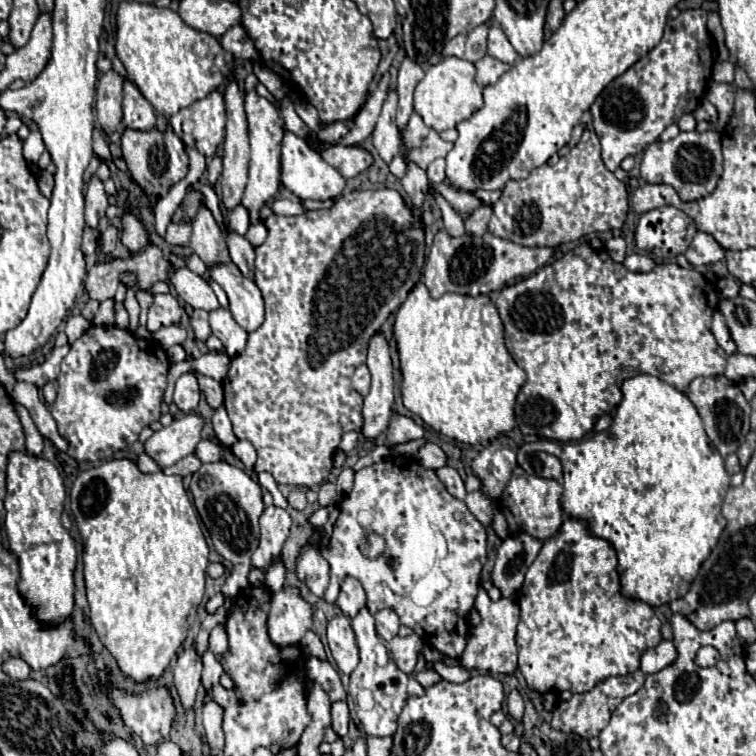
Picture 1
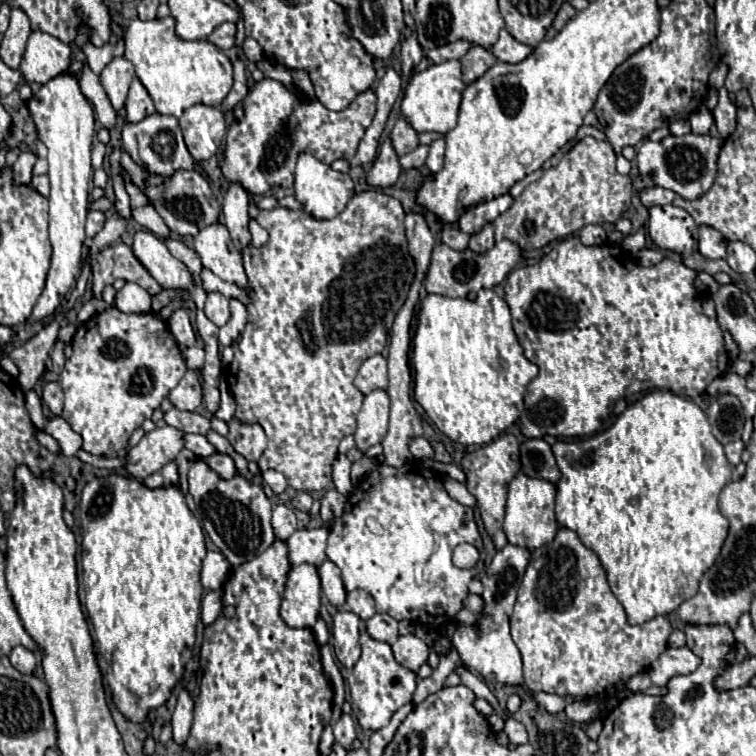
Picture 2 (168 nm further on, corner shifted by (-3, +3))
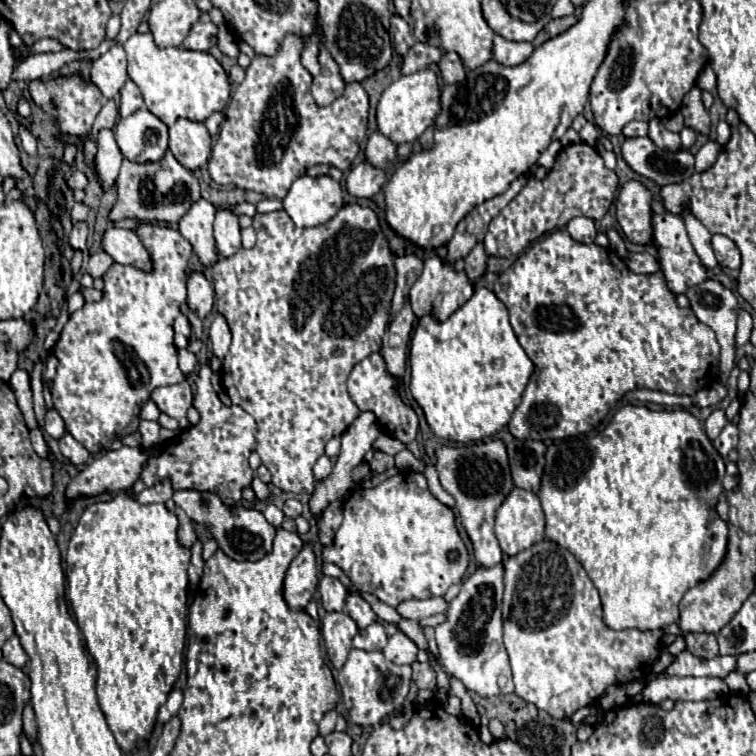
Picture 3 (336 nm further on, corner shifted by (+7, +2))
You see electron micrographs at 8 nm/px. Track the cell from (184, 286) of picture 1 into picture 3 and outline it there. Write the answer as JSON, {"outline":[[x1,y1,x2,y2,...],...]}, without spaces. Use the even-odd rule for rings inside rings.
{"outline":[[110,228,104,234,104,250,118,262,126,266,140,268,144,272,152,270,152,260,148,256,148,250,140,242,134,230,124,230,124,228]]}

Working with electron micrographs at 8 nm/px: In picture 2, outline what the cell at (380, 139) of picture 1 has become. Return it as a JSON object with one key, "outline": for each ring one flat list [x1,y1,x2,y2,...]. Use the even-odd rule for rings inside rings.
{"outline":[[382,143,376,161,372,163,372,169,366,175,368,185,372,187,390,187,398,181,402,167,398,163,398,157,394,155,394,149,390,147,390,143]]}

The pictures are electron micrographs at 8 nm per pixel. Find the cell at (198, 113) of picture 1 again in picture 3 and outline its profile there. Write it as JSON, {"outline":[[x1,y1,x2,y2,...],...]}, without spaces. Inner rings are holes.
{"outline":[[178,118,170,126,170,152,188,170,198,170,208,162,210,144,210,132,204,122]]}

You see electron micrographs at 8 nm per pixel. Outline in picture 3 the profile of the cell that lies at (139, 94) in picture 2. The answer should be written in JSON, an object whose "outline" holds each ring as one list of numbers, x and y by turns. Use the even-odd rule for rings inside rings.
{"outline":[[126,80,126,84,120,90,120,106,118,106,118,112,120,112,122,118,128,118,130,114,134,114,140,108,144,108,142,94,140,94,138,86,132,80]]}

